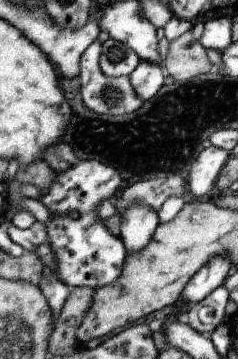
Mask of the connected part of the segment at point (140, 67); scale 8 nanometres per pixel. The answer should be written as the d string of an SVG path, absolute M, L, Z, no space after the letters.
M140 60L126 80L135 90L135 94L146 101L159 92L165 77L165 71L159 65Z

